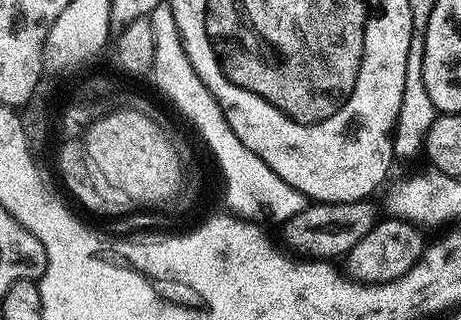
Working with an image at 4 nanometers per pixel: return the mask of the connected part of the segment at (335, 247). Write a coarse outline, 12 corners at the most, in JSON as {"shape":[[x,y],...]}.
{"shape":[[374,200],[309,203],[282,222],[307,259],[346,258],[375,226]]}

